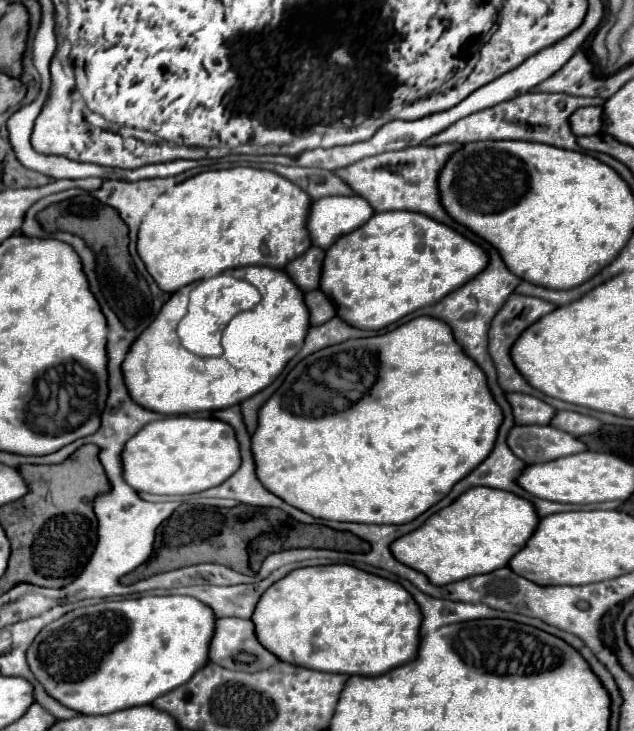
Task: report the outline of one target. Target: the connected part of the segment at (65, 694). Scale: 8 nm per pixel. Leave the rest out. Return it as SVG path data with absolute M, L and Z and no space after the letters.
M142 596L100 602L76 608L48 624L28 648L28 664L46 692L64 706L80 714L110 714L132 706L152 704L158 696L186 684L208 662L212 628L216 628L216 616L192 596Z

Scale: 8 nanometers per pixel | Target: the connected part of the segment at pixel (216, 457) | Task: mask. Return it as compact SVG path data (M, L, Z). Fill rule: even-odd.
M172 416L150 422L128 440L124 454L124 480L136 492L184 496L214 488L240 468L240 446L230 424L218 418Z

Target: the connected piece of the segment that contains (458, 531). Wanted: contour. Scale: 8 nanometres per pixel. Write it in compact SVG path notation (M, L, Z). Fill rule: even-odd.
M470 488L448 508L432 514L424 526L398 538L390 548L396 560L422 572L434 586L504 568L534 534L540 516L532 502L494 488Z

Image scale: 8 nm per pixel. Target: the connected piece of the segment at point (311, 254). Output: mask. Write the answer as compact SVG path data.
M312 246L308 248L308 252L304 252L304 256L298 256L296 260L292 260L284 270L300 286L300 290L310 292L312 288L320 286L322 262L324 262L324 250L318 246Z

